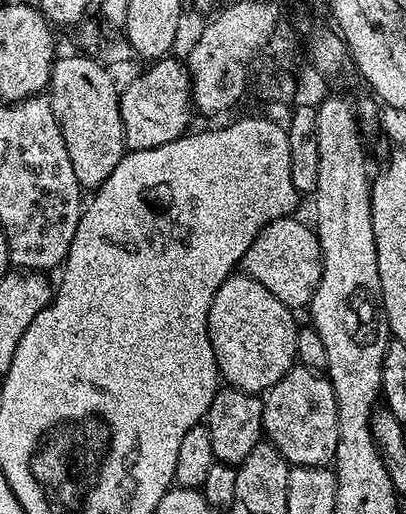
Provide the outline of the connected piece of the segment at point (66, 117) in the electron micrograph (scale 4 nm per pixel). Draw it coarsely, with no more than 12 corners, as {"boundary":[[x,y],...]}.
{"boundary":[[55,57],[50,107],[83,191],[128,152],[119,83],[96,59]]}

